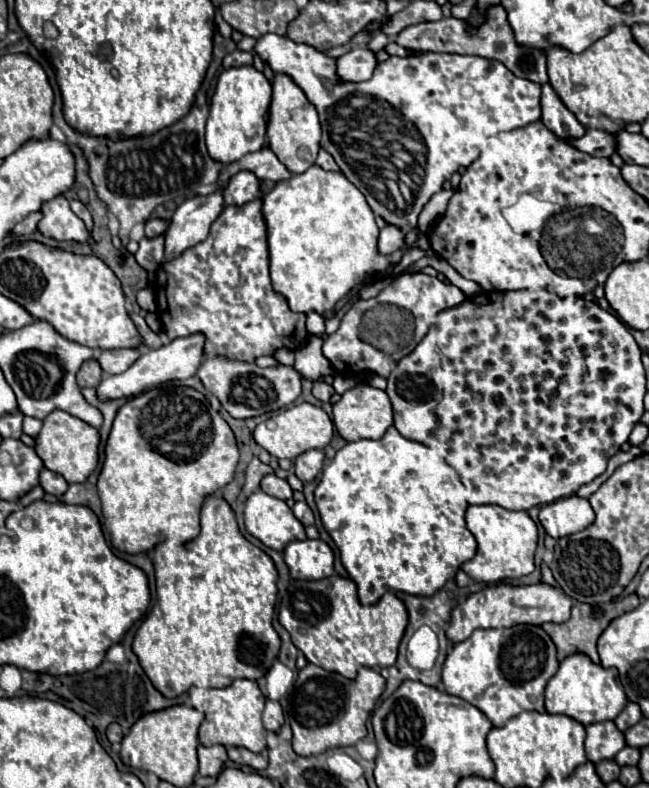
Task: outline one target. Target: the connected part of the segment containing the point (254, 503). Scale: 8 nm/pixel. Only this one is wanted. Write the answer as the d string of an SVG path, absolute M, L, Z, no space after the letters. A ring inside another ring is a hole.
M264 491L248 497L244 509L246 531L274 551L284 551L290 541L304 541L304 525L294 517L292 509Z

